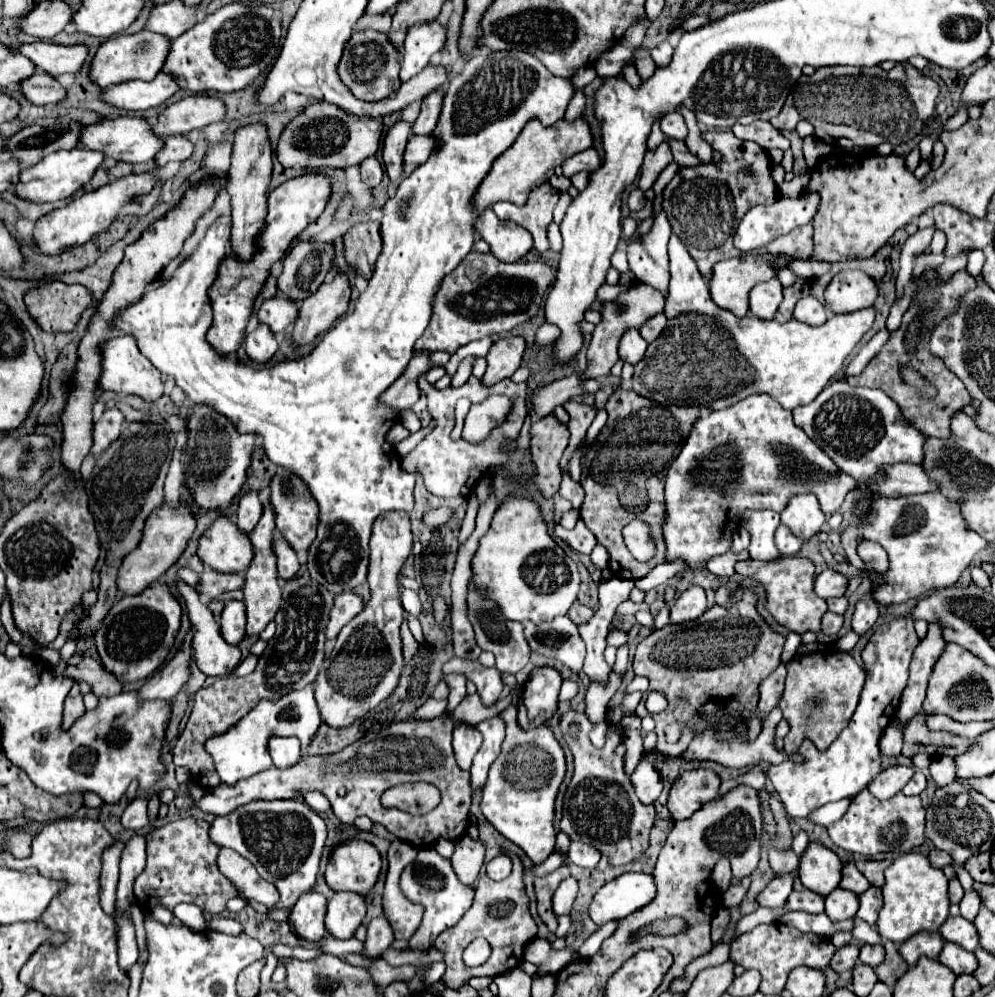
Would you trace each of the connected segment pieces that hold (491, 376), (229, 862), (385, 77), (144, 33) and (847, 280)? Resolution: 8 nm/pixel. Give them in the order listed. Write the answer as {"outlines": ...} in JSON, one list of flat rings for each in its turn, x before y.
{"outlines":[[[505,336,499,338,487,354,487,372,483,376,485,386,493,386,503,378,511,378,513,372,521,366,525,354,525,338]],[[221,848,217,856,219,870,237,886,237,892,241,898,255,898,257,902,265,904,269,910,275,908,275,902,279,902,279,890,271,886,271,882,265,882,249,860,239,856,235,850]],[[377,30,355,32,343,50,343,58,339,62,339,78,353,92,355,98,365,102,377,102,399,90,399,52,389,42,387,34]],[[141,30,137,34,119,34,115,38,107,38,99,46,91,62,89,76,101,88,109,88,127,80,153,80,161,72,169,50,171,38,163,38,163,34,155,34,151,30]],[[841,270,825,290,825,304,835,314,857,312,859,308,873,306,877,296,879,290,875,290,875,282,867,274,861,270]]]}

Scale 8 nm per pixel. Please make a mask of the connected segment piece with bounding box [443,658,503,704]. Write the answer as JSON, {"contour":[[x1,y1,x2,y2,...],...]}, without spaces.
{"contour":[[451,658,443,666,443,674,463,674,477,686,477,694,485,704,493,704,501,690,503,680,497,668,487,668,479,660,467,660,467,658]]}

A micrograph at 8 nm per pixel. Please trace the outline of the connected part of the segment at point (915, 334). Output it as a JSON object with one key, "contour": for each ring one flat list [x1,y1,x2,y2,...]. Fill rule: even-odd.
{"contour":[[931,268,931,270,925,270,921,276,917,276,915,284,917,284,917,290,913,294,913,302,911,302,909,310,903,314,903,322,901,322,899,330,895,334,891,334,887,344,867,364,867,368,859,376,849,376,847,382,851,386,881,388,887,396,895,398,903,416,917,430,921,430,925,436,935,436,935,438,947,440,951,436,951,428,949,428,951,414,961,412,967,404,973,404,973,402,971,402,971,396,967,394,967,388,963,386,963,382,959,378,955,378,955,374,951,374,951,370,947,370,947,366,943,366,943,362,939,362,939,358,935,358,931,354,929,334,931,334,931,326,935,326,935,322,941,322,943,318,951,316,959,308,959,298,967,290,975,290,977,280,965,270,955,272,949,280,941,280,937,274,937,268],[903,364,909,364,915,372,919,372,927,380,927,384,935,386,937,396,923,398,923,396,919,396,919,390,915,386,903,382,903,376,899,374,899,368]]}

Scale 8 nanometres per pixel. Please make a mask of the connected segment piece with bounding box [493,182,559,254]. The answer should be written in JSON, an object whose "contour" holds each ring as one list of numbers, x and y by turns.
{"contour":[[549,182,531,190,529,200,523,206,511,204,511,202,497,202,493,204,493,212,501,218,501,220,511,220,519,226,523,226,525,230,529,230,533,234,533,248,535,252,543,254,547,252,549,246,549,238,547,238,547,228,553,222,553,208,559,200,559,190,555,190]]}

